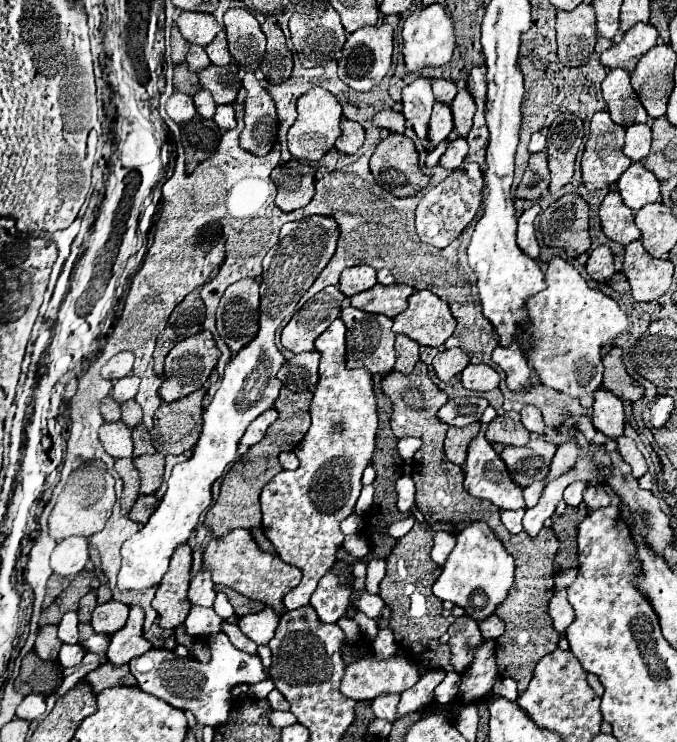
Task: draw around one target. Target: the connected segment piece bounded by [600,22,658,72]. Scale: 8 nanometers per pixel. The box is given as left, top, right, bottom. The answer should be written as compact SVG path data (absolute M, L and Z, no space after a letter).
M638 22L628 32L622 34L620 42L616 42L612 48L604 50L600 56L602 66L608 68L622 68L626 72L632 72L646 50L654 48L658 44L658 30L650 22Z

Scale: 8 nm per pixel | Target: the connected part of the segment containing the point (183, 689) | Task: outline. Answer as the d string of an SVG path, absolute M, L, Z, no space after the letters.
M226 634L212 636L212 658L208 664L196 662L190 656L180 658L172 650L152 648L146 654L130 660L130 670L138 680L138 686L168 702L178 710L190 710L202 726L222 726L230 716L230 690L234 684L254 684L268 680L268 674L258 656L236 650Z

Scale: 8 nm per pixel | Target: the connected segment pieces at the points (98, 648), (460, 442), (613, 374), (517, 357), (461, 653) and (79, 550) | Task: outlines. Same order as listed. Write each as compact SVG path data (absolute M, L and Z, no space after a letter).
M80 624L78 630L80 630L80 640L78 640L78 644L80 644L86 652L94 652L94 654L100 654L100 656L106 654L106 648L108 648L108 642L110 642L108 636L96 634L90 624Z
M480 422L468 424L468 426L464 426L464 428L454 428L454 426L450 426L450 428L448 428L448 434L446 434L446 440L444 440L446 456L448 456L454 464L464 464L464 460L466 460L466 450L468 450L470 442L478 436L478 432L480 432Z
M612 348L604 358L604 386L622 400L636 402L644 396L644 386L636 382L622 362L622 348Z
M512 342L510 346L502 346L498 344L492 352L492 360L504 370L506 374L506 384L510 386L510 390L528 390L528 374L532 372L520 346L516 346L516 342Z
M466 614L454 618L454 622L448 628L448 634L448 646L452 650L450 662L454 670L460 674L460 670L464 670L464 666L468 666L468 662L472 660L472 650L482 642L482 634L478 630L478 622Z
M68 538L60 542L50 558L52 572L64 578L72 578L84 570L88 562L88 540L86 538Z

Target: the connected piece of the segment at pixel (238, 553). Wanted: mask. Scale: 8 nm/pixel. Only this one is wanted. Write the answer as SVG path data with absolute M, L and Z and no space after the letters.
M232 530L230 534L226 534L224 538L212 538L206 552L204 552L204 564L208 568L208 572L212 574L212 582L214 584L222 584L228 586L236 592L240 592L242 596L248 596L252 600L260 600L264 602L268 608L272 608L278 616L282 616L286 612L284 608L284 596L296 588L300 584L300 570L282 562L280 558L274 558L266 552L262 552L252 534L248 530Z

